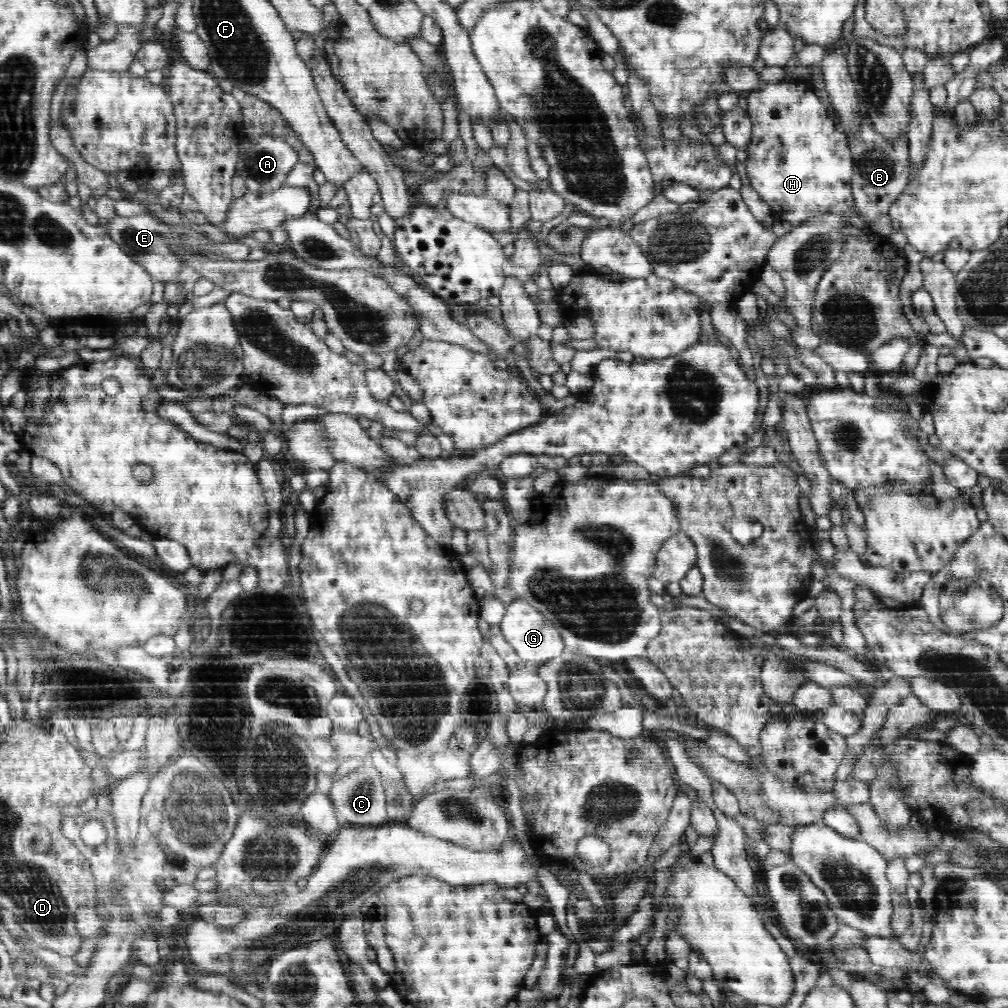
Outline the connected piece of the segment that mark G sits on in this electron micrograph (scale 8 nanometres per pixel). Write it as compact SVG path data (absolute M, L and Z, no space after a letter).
M516 599L507 604L499 626L506 642L510 642L510 646L524 664L537 667L563 655L565 644L562 642L561 633L537 608L524 599Z

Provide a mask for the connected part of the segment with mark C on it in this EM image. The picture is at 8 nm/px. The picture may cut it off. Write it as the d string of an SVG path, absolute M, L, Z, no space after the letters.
M372 764L360 766L356 772L334 782L330 790L330 800L336 808L336 818L341 824L352 826L380 826L389 823L386 813L386 792L382 784L382 775L376 771Z

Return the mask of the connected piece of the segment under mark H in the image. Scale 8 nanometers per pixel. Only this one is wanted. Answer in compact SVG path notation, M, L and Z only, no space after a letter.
M786 76L788 82L778 82L778 84L766 83L761 88L754 92L747 94L747 114L751 120L751 138L747 142L746 152L746 170L748 178L750 179L750 186L752 190L755 190L760 199L766 202L768 208L772 212L780 212L782 221L789 222L792 226L799 226L804 223L810 223L813 219L819 217L826 217L828 215L836 215L840 217L847 225L852 225L857 229L863 229L865 227L865 220L861 216L861 212L857 210L857 200L853 194L852 178L854 159L852 158L852 151L850 151L850 145L848 145L848 136L841 129L836 132L836 124L828 118L828 112L826 108L822 106L822 100L812 92L808 90L808 86L804 82L794 82L794 79L790 76Z

